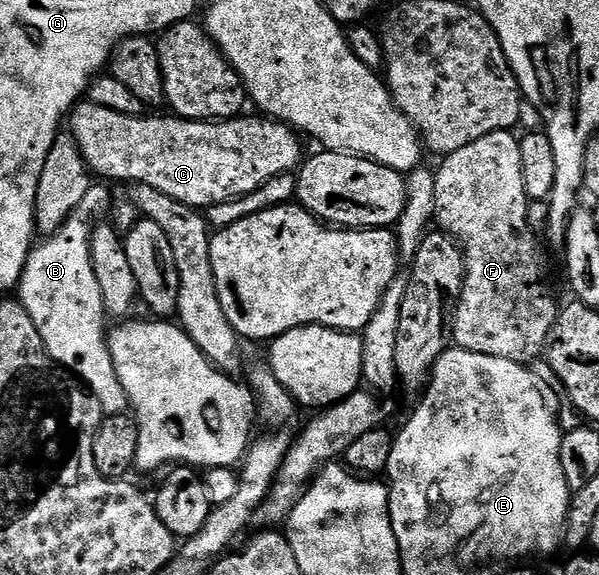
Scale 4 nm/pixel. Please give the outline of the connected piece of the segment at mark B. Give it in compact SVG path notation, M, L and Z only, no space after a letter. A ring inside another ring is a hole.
M106 183L90 185L80 204L79 212L68 218L56 233L48 235L30 251L24 274L18 282L17 298L32 323L35 324L45 350L61 365L80 376L90 388L102 413L109 417L128 409L128 398L110 356L105 322L105 305L100 295L99 282L91 264L91 222L85 213L93 216L112 211L113 199Z

